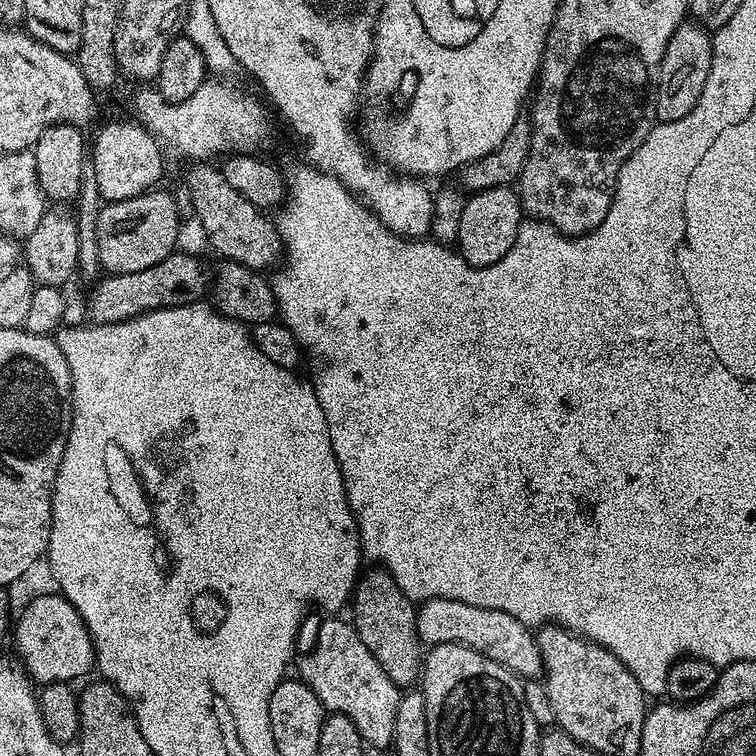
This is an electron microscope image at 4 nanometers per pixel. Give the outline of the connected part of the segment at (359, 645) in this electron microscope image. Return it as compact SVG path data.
M330 616L321 624L312 652L297 659L297 675L318 694L329 713L348 717L354 722L365 745L387 749L393 738L401 689L386 677L381 664L359 638L355 625L340 618Z

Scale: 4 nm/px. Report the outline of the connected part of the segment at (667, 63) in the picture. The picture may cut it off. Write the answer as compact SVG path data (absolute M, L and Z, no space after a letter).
M685 22L678 30L674 30L666 46L666 54L662 54L662 66L656 79L654 110L659 123L678 122L678 118L686 118L686 114L694 110L706 86L706 74L710 74L711 61L712 36L709 29L703 24Z

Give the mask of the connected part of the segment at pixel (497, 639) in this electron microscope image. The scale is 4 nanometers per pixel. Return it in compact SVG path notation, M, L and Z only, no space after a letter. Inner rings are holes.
M446 598L426 600L419 605L416 613L416 634L424 646L464 644L467 648L478 650L478 654L498 662L498 666L524 682L540 680L544 675L542 654L533 629L502 610L470 606L466 602Z

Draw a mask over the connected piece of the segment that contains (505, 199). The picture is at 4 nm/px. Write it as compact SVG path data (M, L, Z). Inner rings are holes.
M509 185L473 193L466 201L457 236L457 249L468 265L481 268L498 262L517 238L524 211L519 193Z

